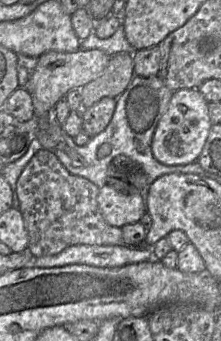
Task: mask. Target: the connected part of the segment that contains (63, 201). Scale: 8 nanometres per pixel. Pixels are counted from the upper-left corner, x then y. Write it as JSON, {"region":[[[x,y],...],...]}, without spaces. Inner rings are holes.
{"region":[[[40,149],[24,167],[16,183],[25,228],[28,233],[28,250],[33,257],[55,255],[72,245],[116,245],[127,246],[120,227],[109,225],[101,215],[97,196],[99,188],[89,180],[71,175],[49,150]]]}

